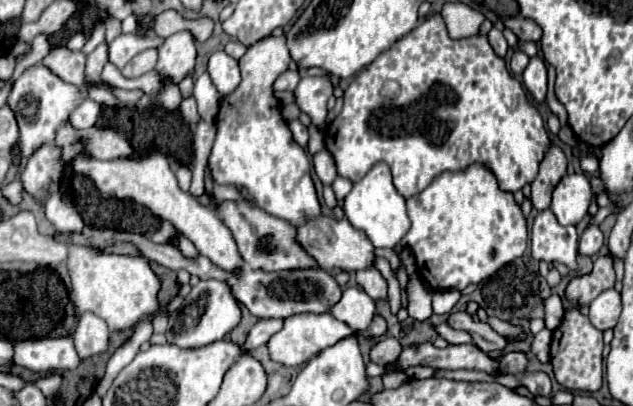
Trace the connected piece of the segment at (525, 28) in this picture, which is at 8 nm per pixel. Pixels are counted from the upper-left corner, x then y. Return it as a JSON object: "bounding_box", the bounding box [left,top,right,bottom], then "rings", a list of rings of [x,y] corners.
{"bounding_box":[503,16,543,42],"rings":[[[515,16],[515,18],[503,18],[503,22],[509,30],[513,30],[513,34],[521,42],[539,42],[541,40],[543,32],[533,20],[527,20],[523,16]]]}

